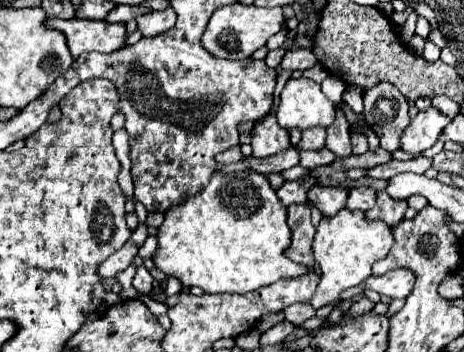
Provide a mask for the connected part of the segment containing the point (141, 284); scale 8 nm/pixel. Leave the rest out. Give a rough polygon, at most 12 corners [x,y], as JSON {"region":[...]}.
{"region":[[137,267],[133,287],[143,295],[151,293],[153,277],[145,267]]}

